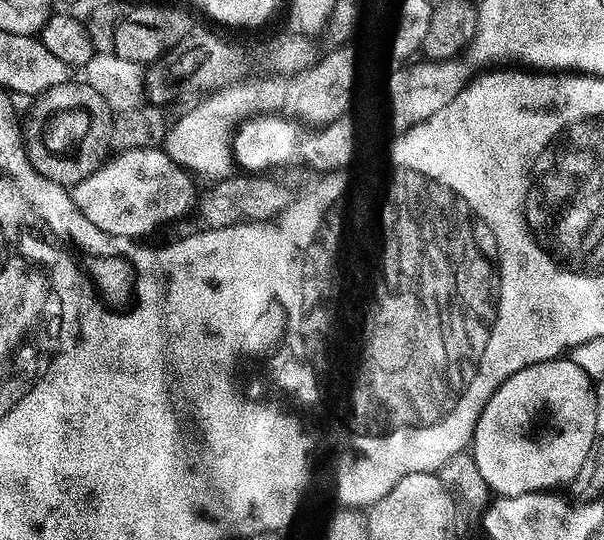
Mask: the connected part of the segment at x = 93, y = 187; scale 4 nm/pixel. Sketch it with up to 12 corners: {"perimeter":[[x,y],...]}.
{"perimeter":[[163,148],[117,152],[70,191],[102,232],[186,216],[195,180]]}

